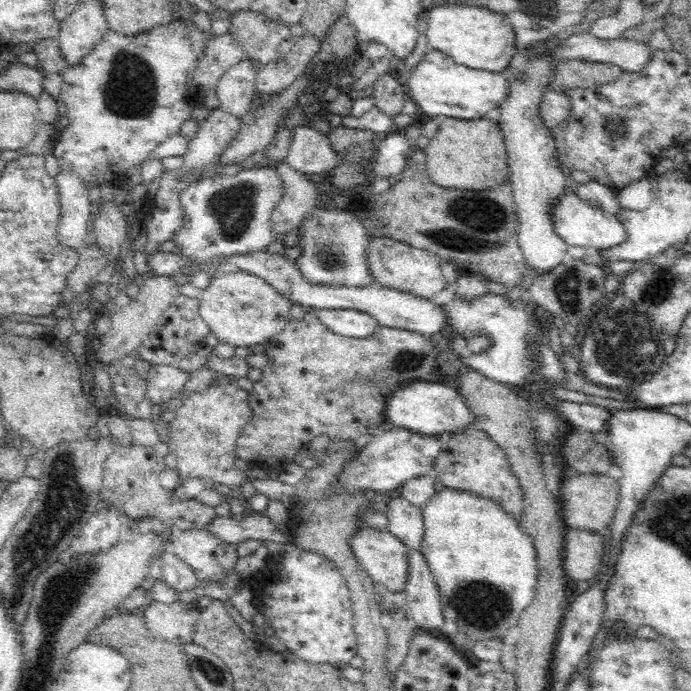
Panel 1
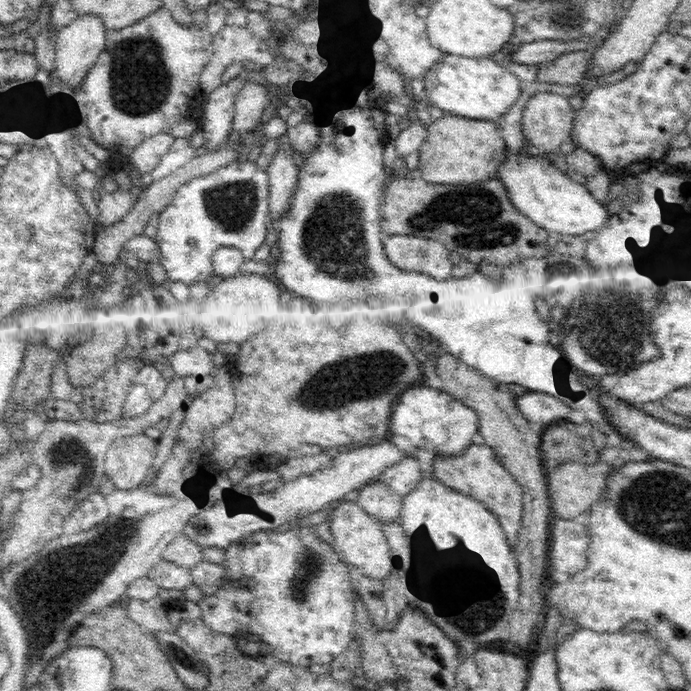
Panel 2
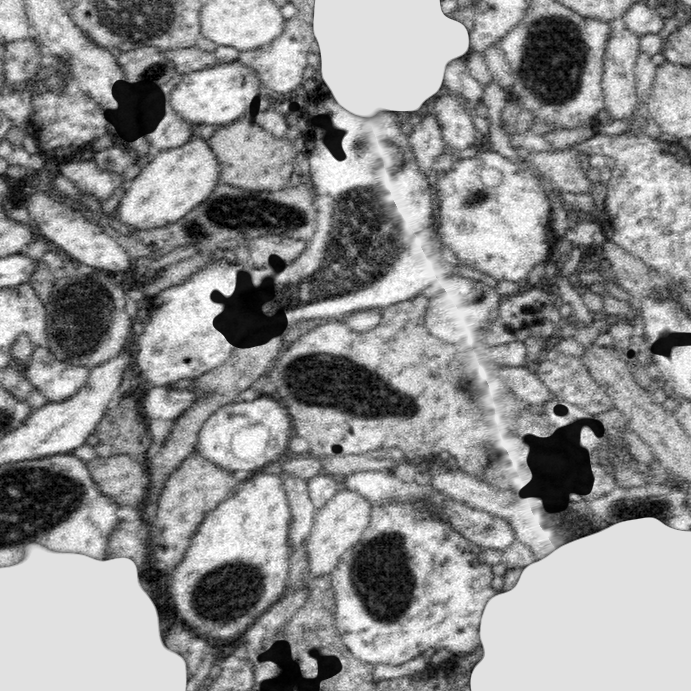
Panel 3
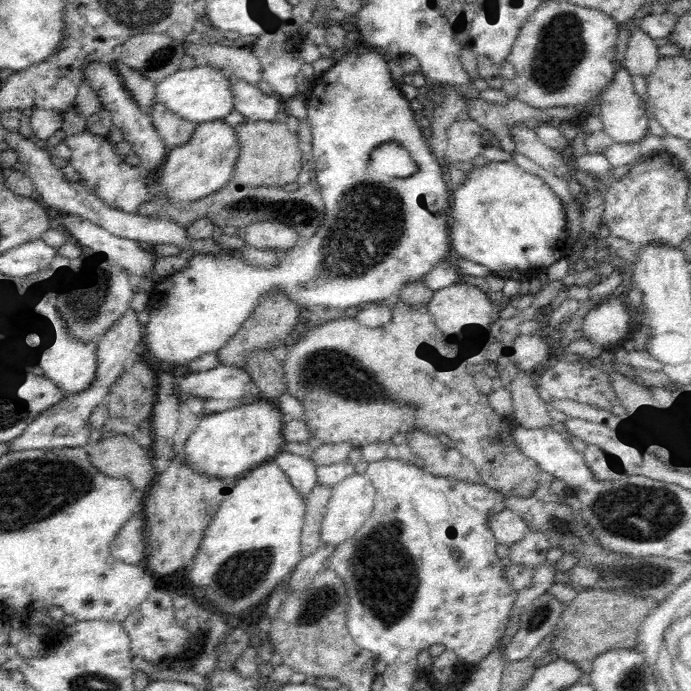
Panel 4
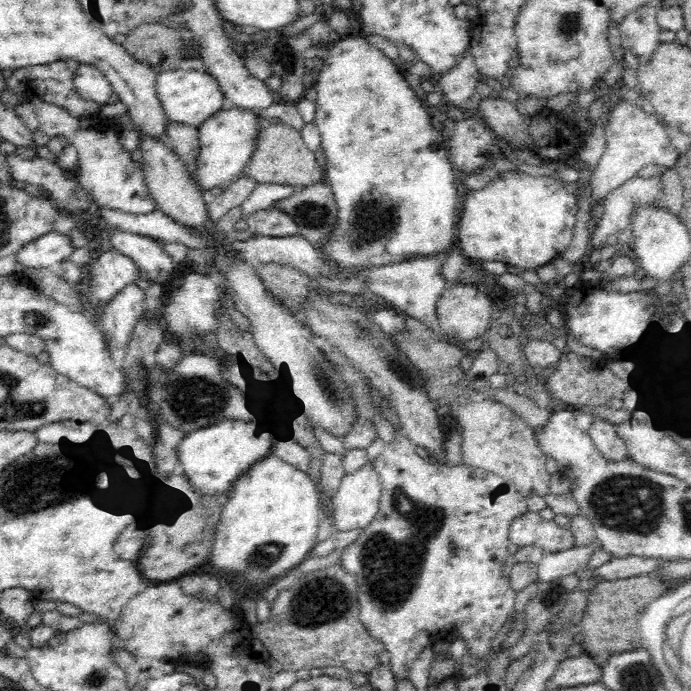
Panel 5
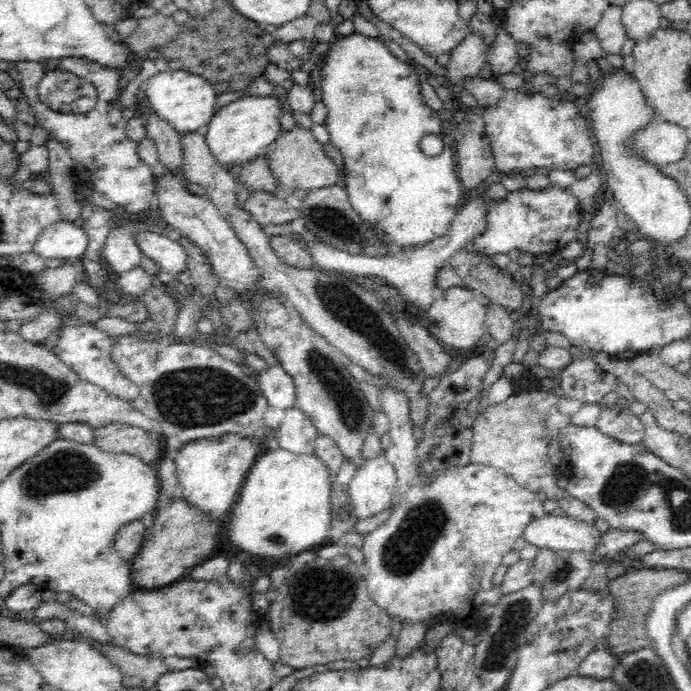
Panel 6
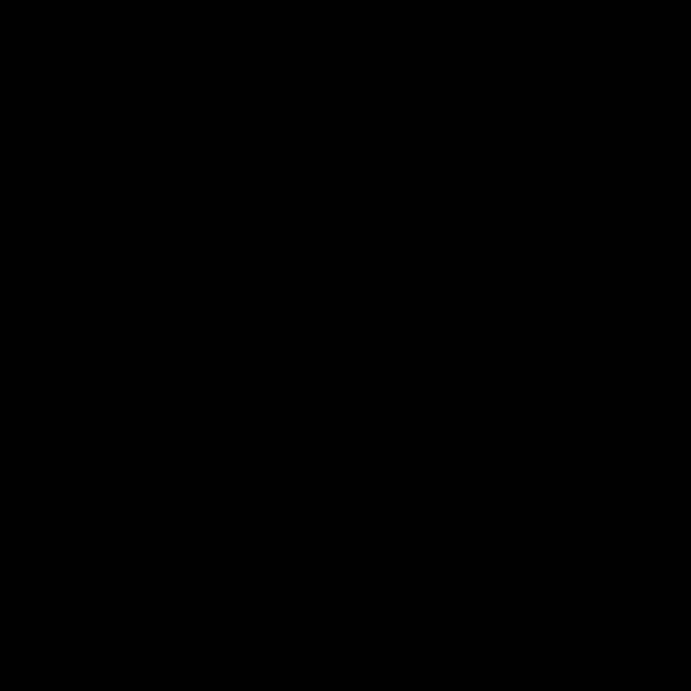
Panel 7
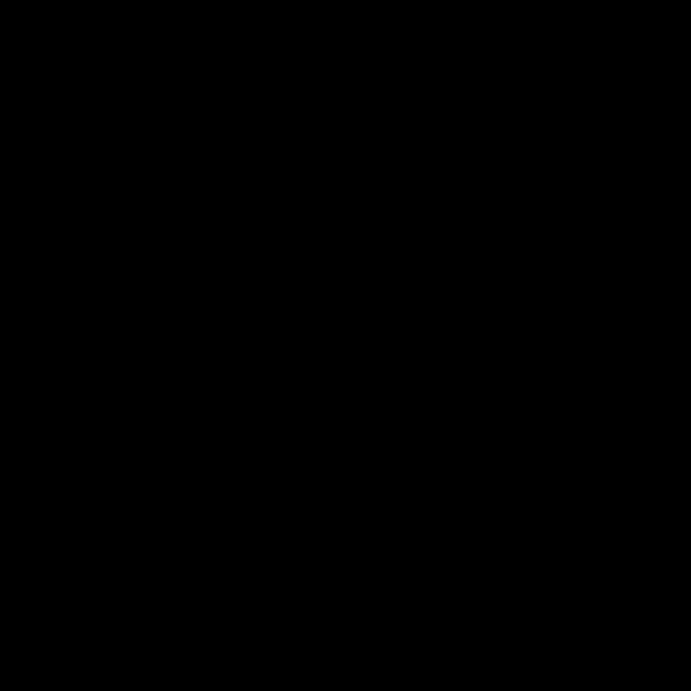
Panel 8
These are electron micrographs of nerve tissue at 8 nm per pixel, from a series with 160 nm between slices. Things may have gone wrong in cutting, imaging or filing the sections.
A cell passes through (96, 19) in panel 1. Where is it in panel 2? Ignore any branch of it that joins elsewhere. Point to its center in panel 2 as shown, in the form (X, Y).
(78, 45)

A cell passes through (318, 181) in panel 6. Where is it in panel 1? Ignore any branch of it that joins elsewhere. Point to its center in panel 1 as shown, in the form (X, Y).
(465, 154)

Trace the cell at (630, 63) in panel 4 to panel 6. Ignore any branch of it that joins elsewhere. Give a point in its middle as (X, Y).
(641, 19)

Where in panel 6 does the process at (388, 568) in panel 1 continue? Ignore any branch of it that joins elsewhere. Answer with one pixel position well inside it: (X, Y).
(372, 490)

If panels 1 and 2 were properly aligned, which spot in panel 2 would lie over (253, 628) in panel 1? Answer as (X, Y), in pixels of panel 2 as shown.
(247, 629)

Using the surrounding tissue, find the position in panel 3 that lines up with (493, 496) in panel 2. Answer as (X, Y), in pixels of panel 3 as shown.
(192, 499)

